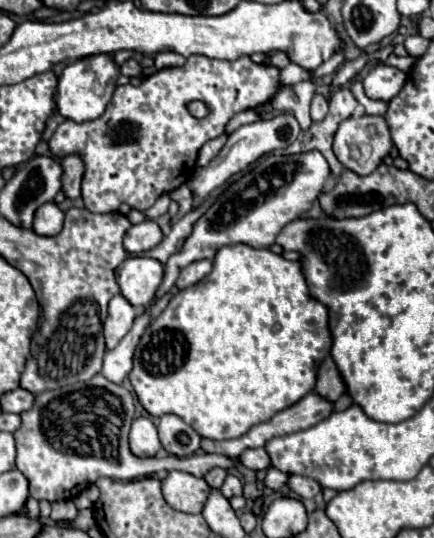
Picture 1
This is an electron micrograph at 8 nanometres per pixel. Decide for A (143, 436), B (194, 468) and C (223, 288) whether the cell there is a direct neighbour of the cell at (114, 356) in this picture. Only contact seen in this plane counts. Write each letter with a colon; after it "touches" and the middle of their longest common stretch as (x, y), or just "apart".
A: apart
B: touches (109, 380)
C: touches (135, 349)

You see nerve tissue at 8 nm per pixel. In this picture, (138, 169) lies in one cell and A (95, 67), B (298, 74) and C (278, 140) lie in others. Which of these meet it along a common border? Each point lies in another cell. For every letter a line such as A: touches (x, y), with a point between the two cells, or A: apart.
A: touches (96, 117)
B: touches (280, 78)
C: touches (191, 174)

